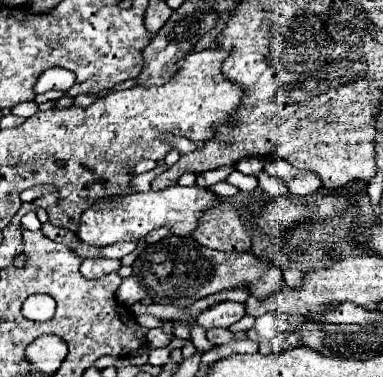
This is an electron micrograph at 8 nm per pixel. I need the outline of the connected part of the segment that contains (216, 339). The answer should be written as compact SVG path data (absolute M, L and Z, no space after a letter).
M211 329L207 331L207 339L215 345L225 345L225 343L231 343L235 339L247 339L245 333L233 333L229 329Z

